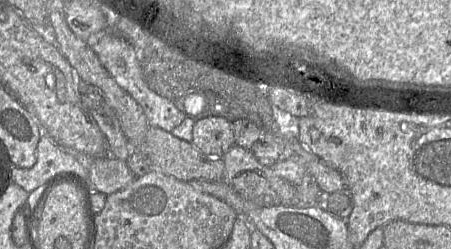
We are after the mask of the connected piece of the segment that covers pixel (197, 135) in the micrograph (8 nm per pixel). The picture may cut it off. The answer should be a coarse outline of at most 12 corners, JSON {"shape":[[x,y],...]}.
{"shape":[[193,119],[192,144],[222,158],[235,145],[231,121]]}

